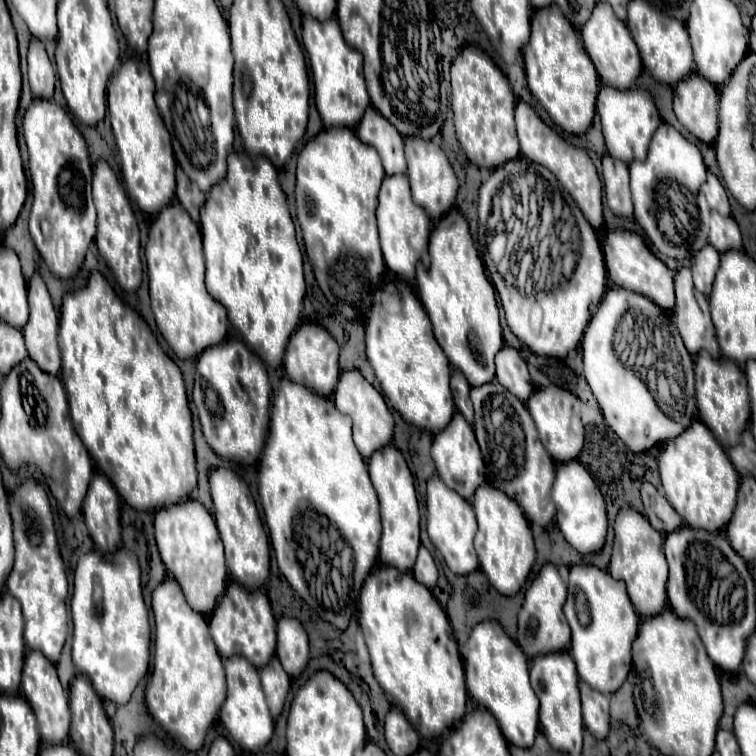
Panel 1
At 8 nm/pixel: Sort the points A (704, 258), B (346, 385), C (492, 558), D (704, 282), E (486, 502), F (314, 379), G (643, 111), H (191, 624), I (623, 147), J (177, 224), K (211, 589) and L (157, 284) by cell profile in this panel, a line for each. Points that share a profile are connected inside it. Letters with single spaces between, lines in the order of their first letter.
A D
B
C E
F
G I
H
J L
K

